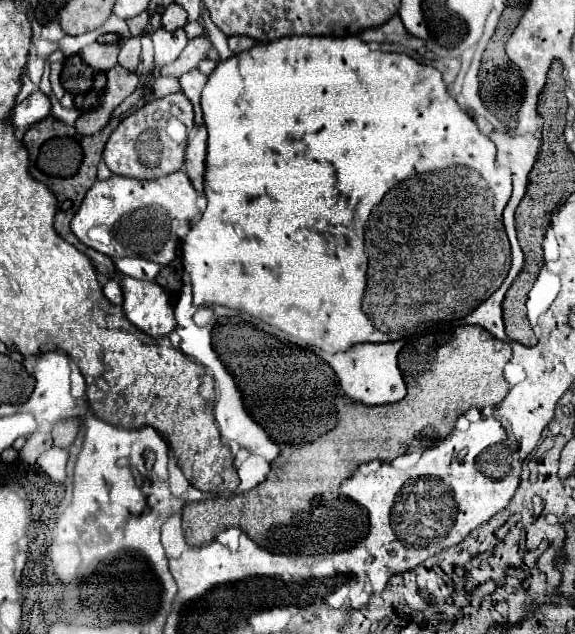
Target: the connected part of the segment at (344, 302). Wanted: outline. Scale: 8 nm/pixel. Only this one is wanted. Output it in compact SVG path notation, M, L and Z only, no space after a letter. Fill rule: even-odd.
M356 35L286 37L254 45L250 51L220 61L212 71L212 75L208 77L208 83L202 91L202 111L204 125L208 129L206 173L204 173L204 193L208 199L208 207L202 213L200 221L192 225L190 233L182 241L182 265L192 281L194 305L224 305L240 309L326 353L346 351L350 349L350 345L356 343L382 343L398 339L394 331L378 331L372 319L362 311L362 297L368 270L368 256L364 247L365 226L372 209L380 203L386 191L394 187L394 183L402 183L406 175L422 175L422 171L446 171L446 167L470 167L470 171L478 171L478 175L482 175L482 179L490 183L490 191L494 195L494 211L490 211L490 219L494 219L494 223L502 223L502 211L512 195L510 171L500 171L494 165L496 157L494 143L490 141L490 137L482 135L474 119L458 107L458 103L448 93L442 75L434 67L420 65L408 55L372 51L368 43L360 41L360 37Z

